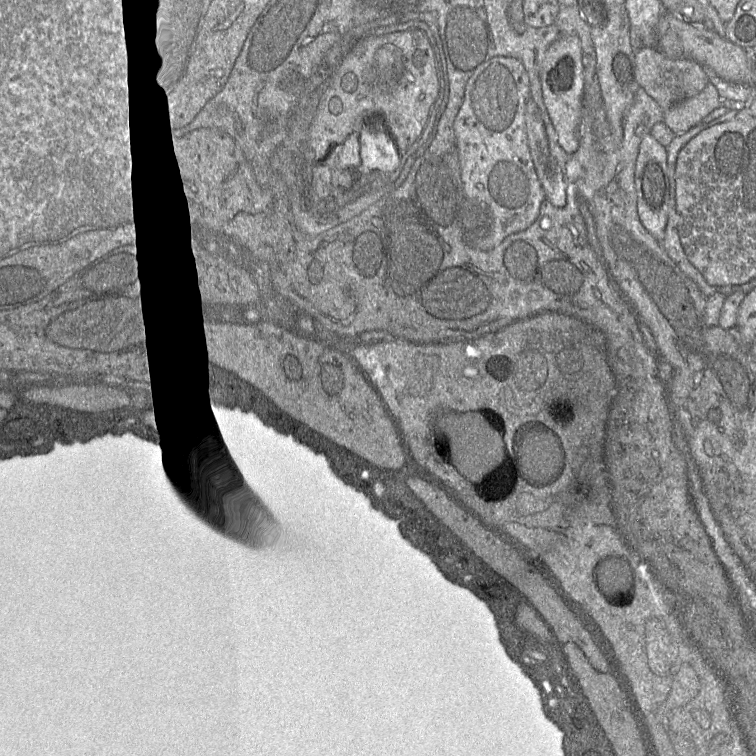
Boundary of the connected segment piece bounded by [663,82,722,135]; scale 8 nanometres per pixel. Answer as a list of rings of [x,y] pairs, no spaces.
[[[709,82],[699,94],[666,111],[663,121],[676,135],[682,134],[703,122],[721,104],[717,88]]]

